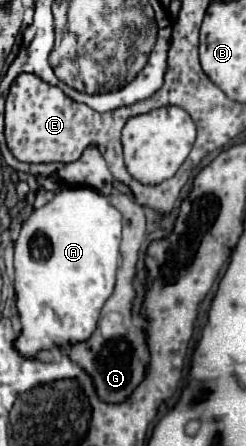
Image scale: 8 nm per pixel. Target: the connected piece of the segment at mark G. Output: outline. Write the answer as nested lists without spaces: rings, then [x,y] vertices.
[[[113,193],[109,197],[109,203],[123,215],[123,241],[121,241],[123,263],[117,271],[117,287],[115,287],[115,293],[107,299],[107,303],[101,311],[101,319],[99,319],[97,329],[91,335],[91,339],[73,345],[69,349],[69,357],[93,379],[93,387],[97,391],[99,401],[123,403],[137,389],[137,385],[145,379],[147,365],[149,365],[147,333],[141,327],[135,327],[131,321],[131,307],[135,301],[133,279],[137,275],[139,249],[145,239],[145,211],[141,205],[137,205],[133,201],[133,197],[129,197],[125,193]]]

